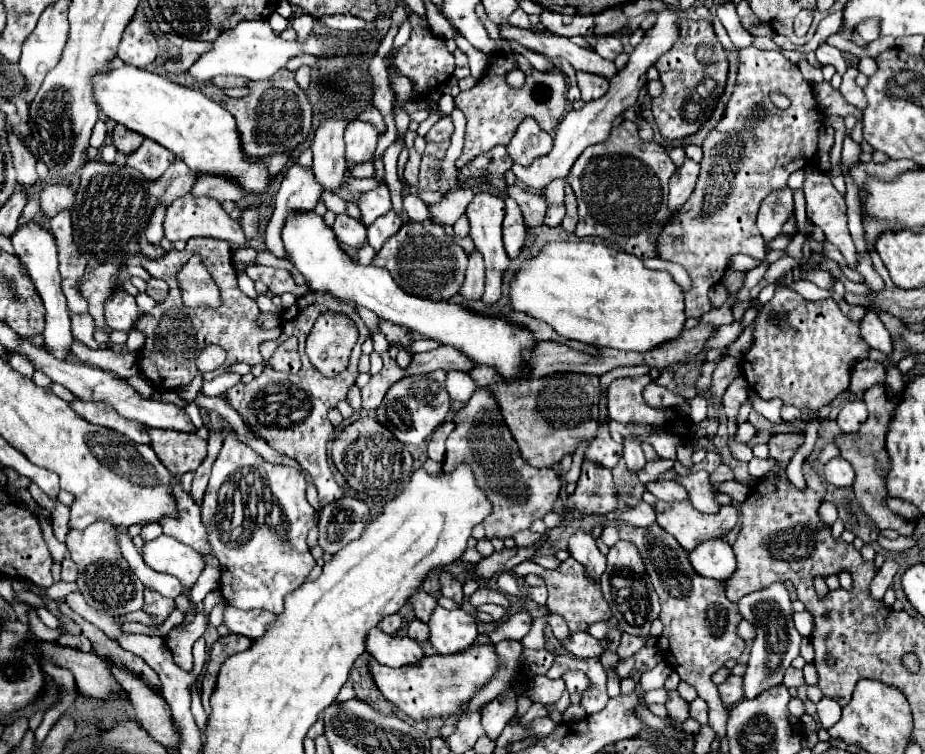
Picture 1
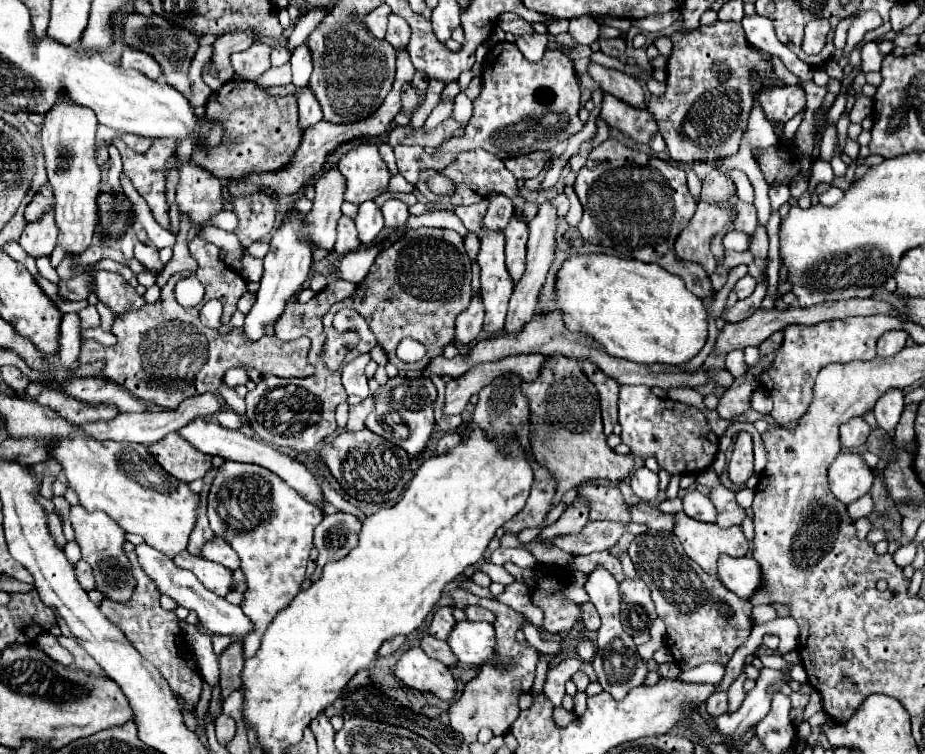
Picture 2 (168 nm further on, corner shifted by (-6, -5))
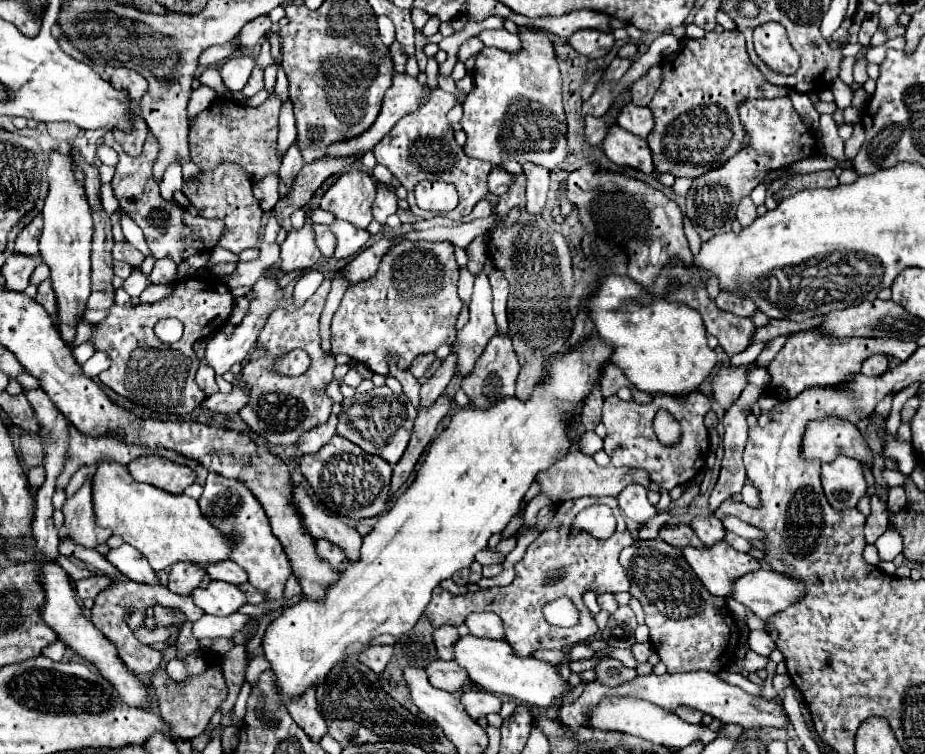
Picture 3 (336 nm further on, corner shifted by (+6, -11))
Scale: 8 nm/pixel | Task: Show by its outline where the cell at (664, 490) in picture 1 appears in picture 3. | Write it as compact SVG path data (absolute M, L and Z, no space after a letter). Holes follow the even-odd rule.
M697 516L693 520L691 528L697 532L697 536L701 540L705 540L707 546L713 546L713 544L717 544L717 542L721 542L725 538L725 526L715 516L707 516L707 518Z

